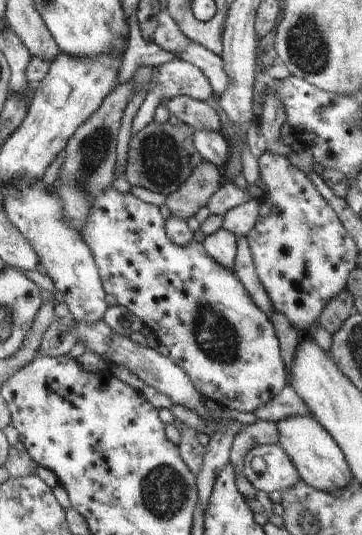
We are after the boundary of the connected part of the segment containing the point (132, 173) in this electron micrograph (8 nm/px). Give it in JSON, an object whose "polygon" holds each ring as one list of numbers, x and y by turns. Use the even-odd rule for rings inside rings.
{"polygon":[[152,120,136,135,130,137,127,165,124,169,126,180,133,186,145,187,161,195,171,195,185,182,190,173,204,160,193,143,195,129,190,125,179,123,177,127,171,123]]}

